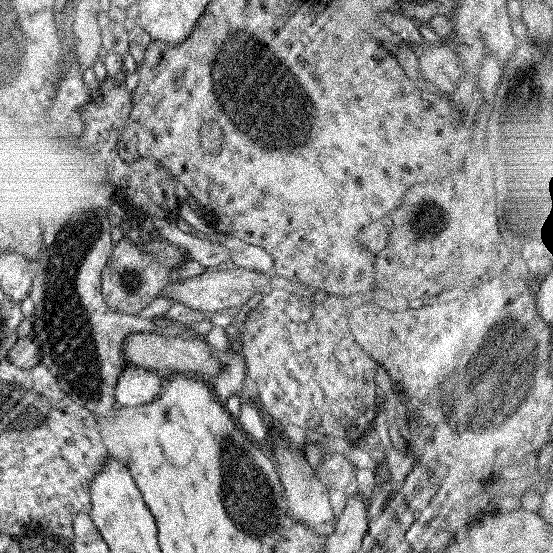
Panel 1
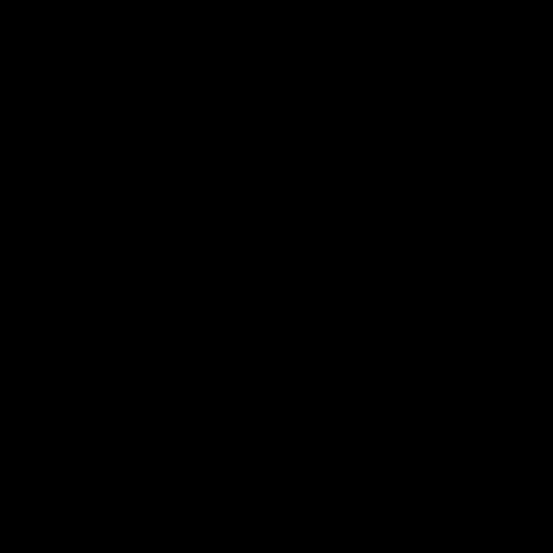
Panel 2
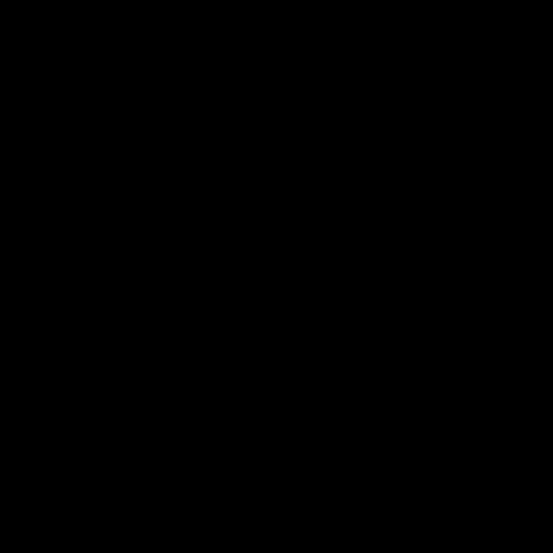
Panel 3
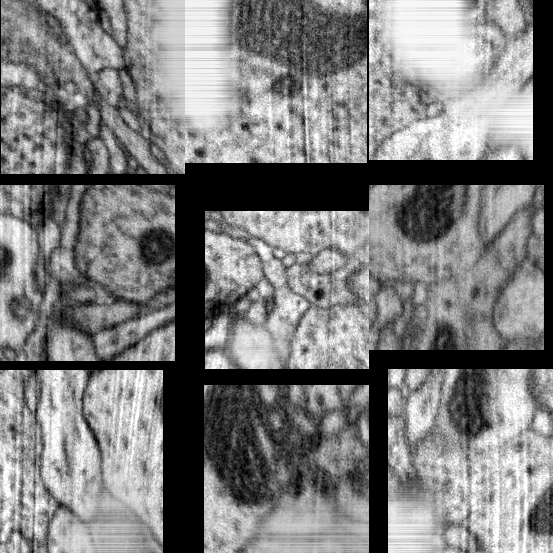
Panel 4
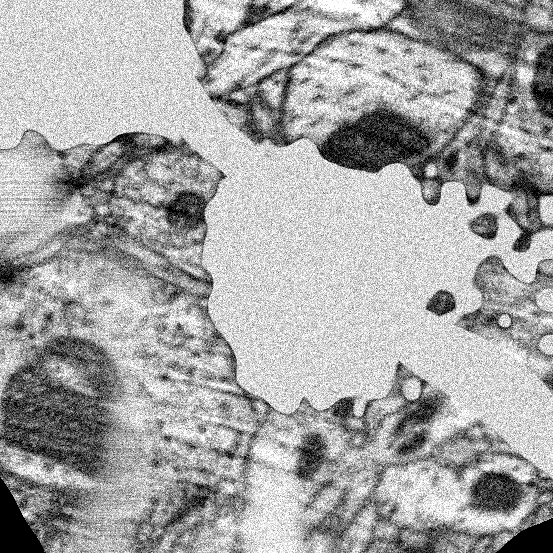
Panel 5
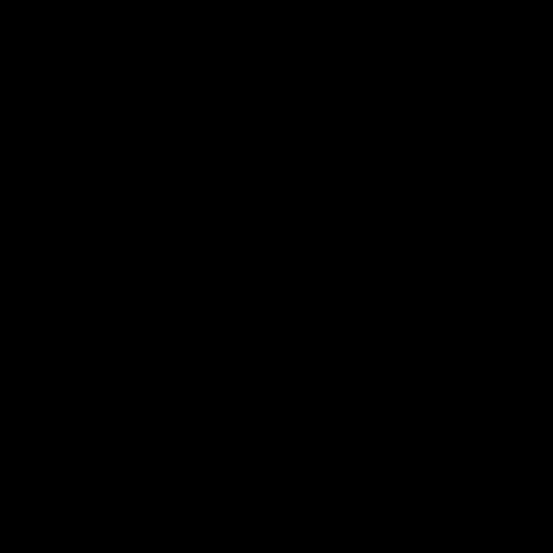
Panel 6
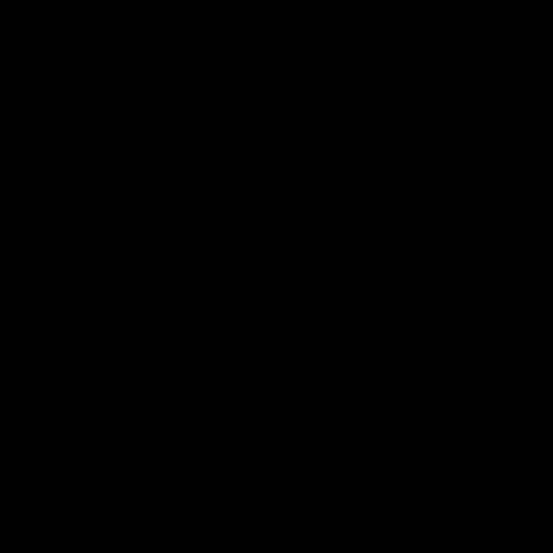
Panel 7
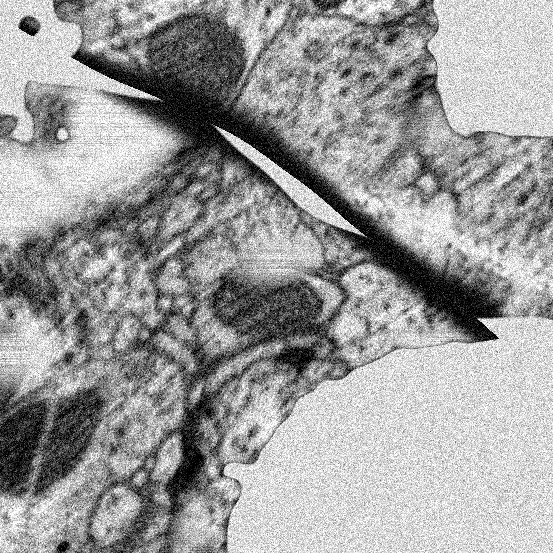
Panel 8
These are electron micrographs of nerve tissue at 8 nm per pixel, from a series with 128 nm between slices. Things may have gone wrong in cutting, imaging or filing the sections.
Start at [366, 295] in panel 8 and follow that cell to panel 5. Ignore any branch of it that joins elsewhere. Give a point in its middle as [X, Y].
[376, 102]

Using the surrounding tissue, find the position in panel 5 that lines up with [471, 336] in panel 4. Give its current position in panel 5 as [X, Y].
[423, 438]

